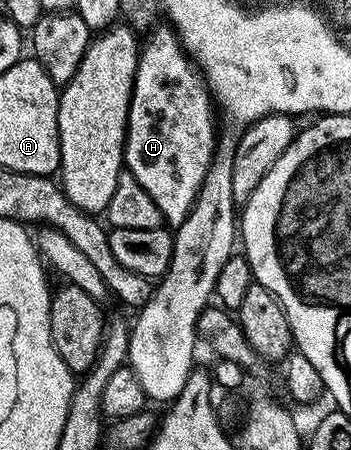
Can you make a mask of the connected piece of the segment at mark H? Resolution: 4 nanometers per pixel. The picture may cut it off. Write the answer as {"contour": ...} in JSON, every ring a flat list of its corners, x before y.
{"contour":[[157,25,151,28,147,35,148,40,145,43,143,40,140,47,140,60,136,66,136,76,132,78,132,100,128,110,128,127,124,131,124,167,132,174,134,181,138,181,138,185,142,185,142,189,146,189,146,193,150,193,150,201,154,201,154,205,158,205,161,220,169,228,177,229,183,225,183,222,186,221,189,213,191,213,196,198,198,198,202,189,203,179,206,177,207,170,214,165,215,159,212,158,216,155,216,119,218,123,218,111,214,106,212,93,208,89,208,84,204,81,200,68,189,59,187,51,184,50,184,47,180,44,180,39,176,36,175,30,168,25]]}

